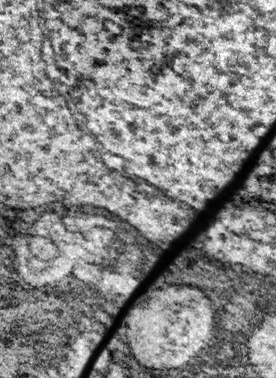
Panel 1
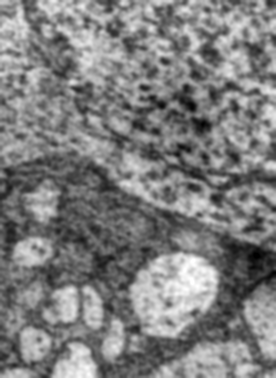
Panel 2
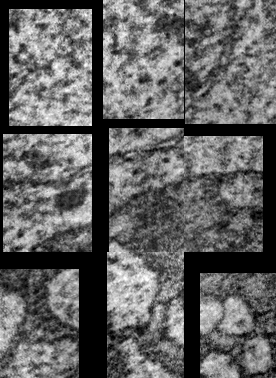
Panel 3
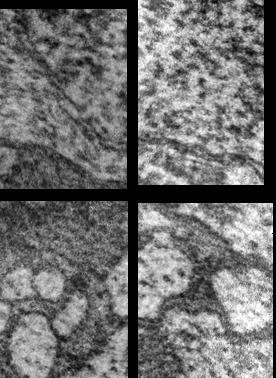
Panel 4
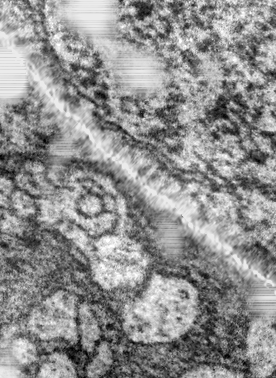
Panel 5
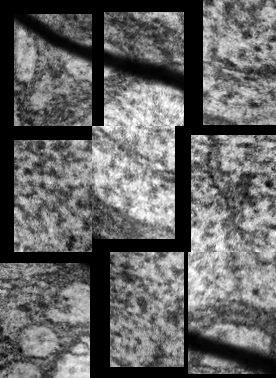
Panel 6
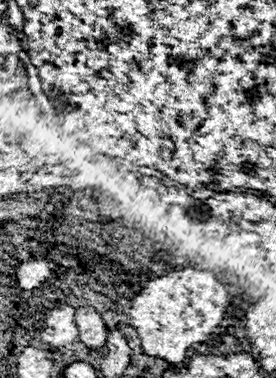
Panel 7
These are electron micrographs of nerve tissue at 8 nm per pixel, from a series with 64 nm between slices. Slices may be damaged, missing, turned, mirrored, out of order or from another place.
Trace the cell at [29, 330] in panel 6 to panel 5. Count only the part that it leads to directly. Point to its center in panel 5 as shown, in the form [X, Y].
[24, 351]

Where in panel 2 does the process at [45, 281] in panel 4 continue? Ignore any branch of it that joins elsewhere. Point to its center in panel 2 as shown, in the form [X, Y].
[94, 311]

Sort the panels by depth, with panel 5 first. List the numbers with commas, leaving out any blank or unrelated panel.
5, 1, 6, 2, 7, 3, 4

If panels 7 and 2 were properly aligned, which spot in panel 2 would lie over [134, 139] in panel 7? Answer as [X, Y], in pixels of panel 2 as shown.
[153, 125]

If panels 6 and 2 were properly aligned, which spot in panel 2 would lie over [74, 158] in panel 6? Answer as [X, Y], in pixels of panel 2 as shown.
[249, 17]

